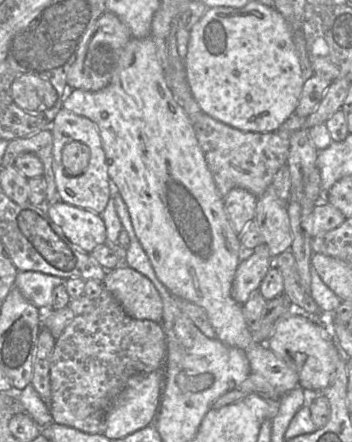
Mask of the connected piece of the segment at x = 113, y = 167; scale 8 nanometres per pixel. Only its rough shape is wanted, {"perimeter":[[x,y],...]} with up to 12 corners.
{"perimeter":[[152,37],[62,108],[96,124],[159,281],[250,375],[297,372],[232,296],[243,250]]}

